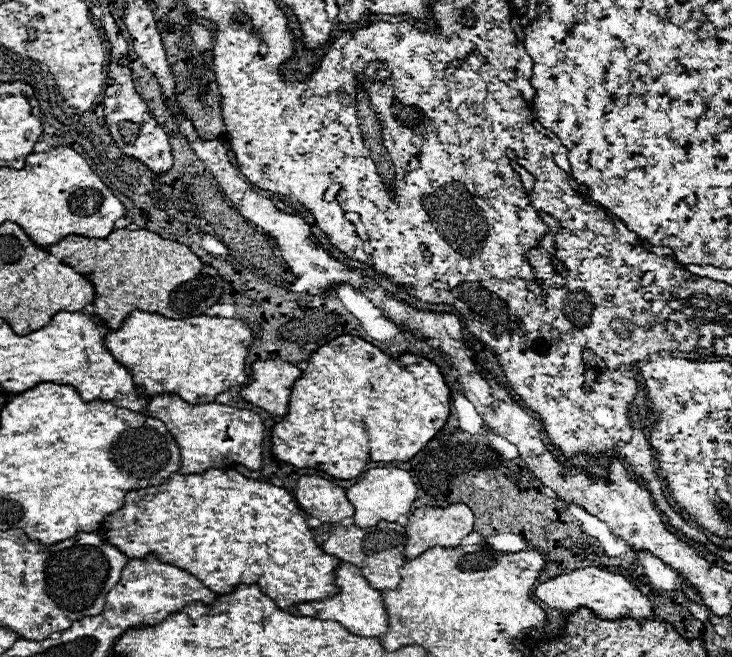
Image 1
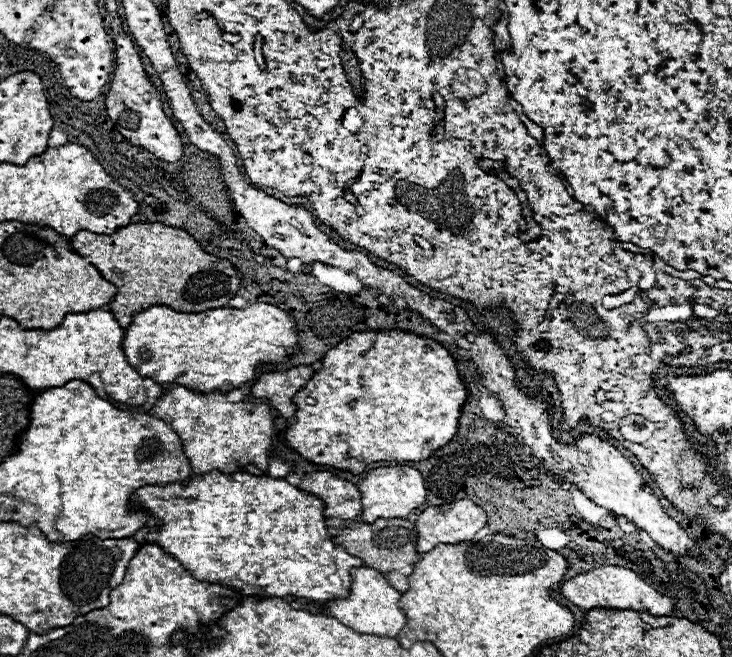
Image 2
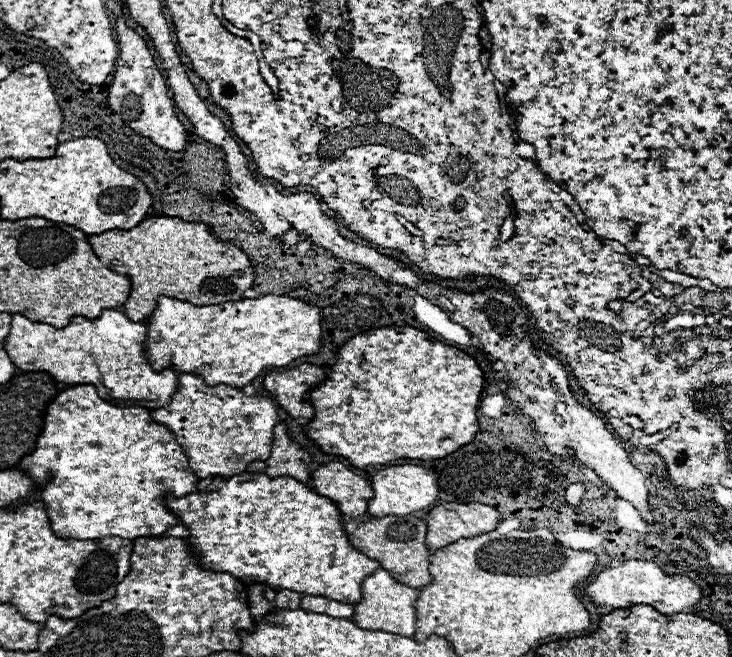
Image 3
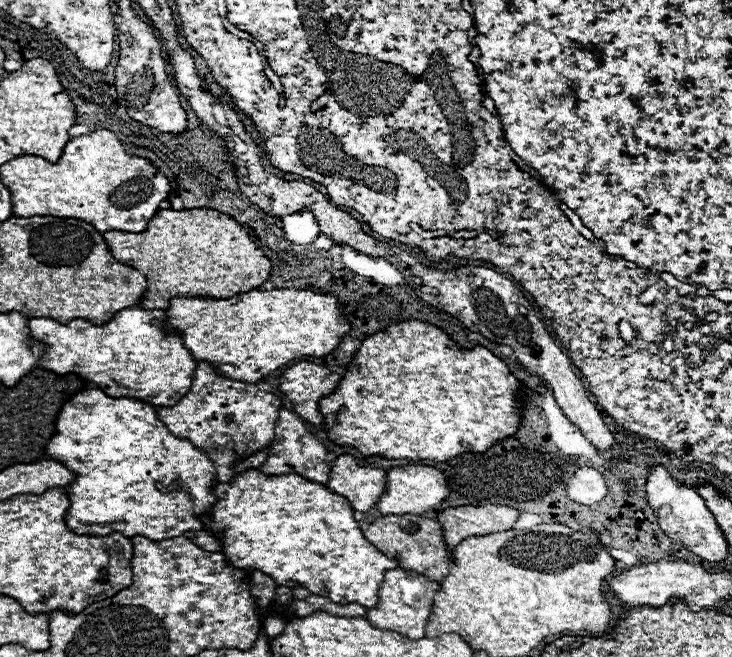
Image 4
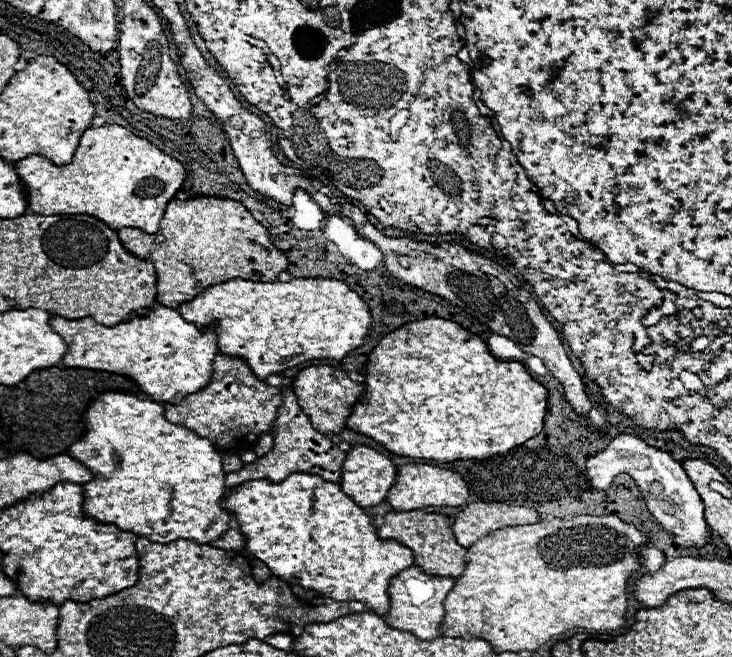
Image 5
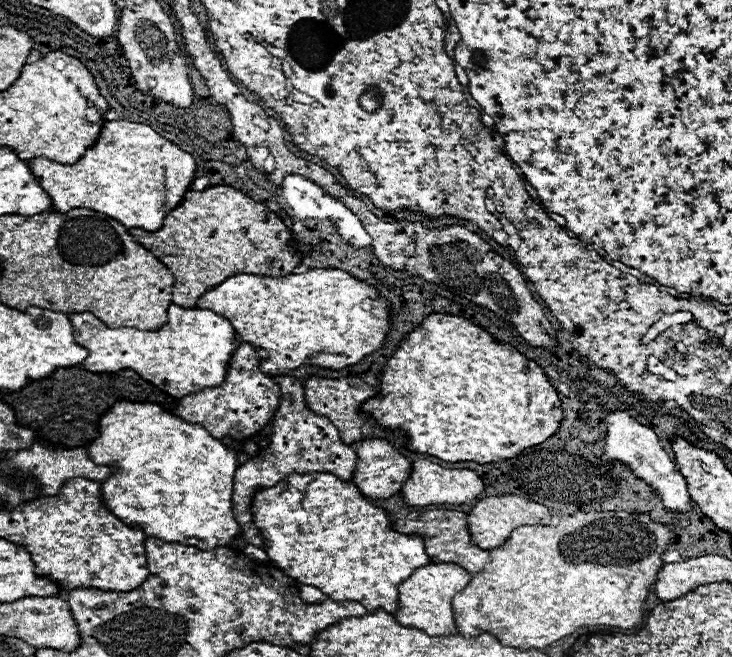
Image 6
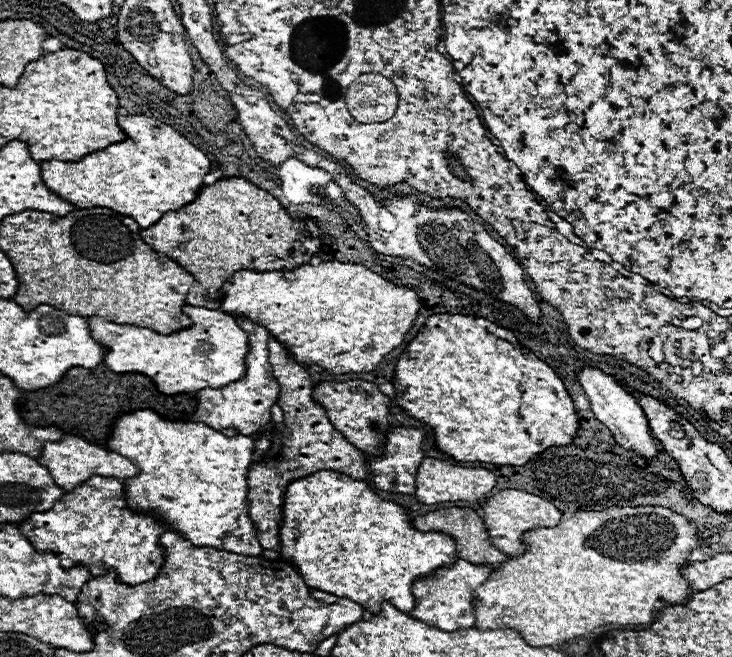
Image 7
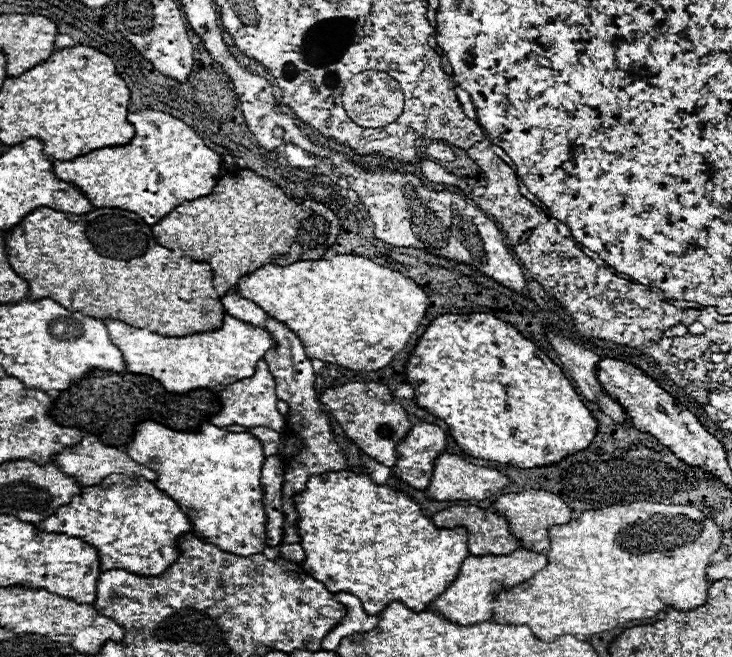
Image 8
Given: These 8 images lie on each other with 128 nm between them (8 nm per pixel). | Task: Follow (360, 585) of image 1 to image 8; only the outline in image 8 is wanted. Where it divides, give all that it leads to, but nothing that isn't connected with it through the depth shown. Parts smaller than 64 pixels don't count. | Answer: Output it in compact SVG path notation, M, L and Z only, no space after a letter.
M514 550L508 556L468 556L462 562L460 574L454 578L454 582L426 608L430 612L438 612L444 618L448 618L454 624L470 626L478 622L486 622L492 618L492 582L516 586L528 578L532 578L542 566L546 566L546 554L542 552L528 552L528 550Z

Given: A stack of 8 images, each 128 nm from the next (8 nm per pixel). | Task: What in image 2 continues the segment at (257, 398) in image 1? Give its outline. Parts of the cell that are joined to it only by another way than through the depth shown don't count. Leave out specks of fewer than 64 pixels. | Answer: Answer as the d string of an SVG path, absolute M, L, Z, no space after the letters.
M294 366L280 372L262 372L250 392L256 398L266 398L274 410L284 418L292 418L296 414L296 406L292 404L292 396L310 380L314 374L308 366Z

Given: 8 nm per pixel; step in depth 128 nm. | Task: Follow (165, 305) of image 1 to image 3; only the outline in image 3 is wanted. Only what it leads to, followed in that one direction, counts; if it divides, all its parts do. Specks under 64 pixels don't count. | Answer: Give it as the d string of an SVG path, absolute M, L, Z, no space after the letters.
M158 216L140 222L128 232L90 234L88 244L104 266L132 280L130 296L120 310L134 322L144 320L154 310L158 296L176 298L194 306L236 302L254 280L246 254L234 244L218 242L208 234L208 226L200 222L188 224L180 218Z

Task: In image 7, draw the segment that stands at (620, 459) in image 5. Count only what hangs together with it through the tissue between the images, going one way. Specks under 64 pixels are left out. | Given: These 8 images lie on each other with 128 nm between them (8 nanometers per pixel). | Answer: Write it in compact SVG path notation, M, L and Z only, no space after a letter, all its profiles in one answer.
M586 368L578 374L578 380L590 400L592 412L596 414L596 418L612 432L614 440L618 446L626 448L626 450L634 450L638 456L642 458L654 458L658 452L658 440L654 438L648 418L644 414L644 410L640 408L640 404L622 388L618 386L608 374L596 370L596 368Z

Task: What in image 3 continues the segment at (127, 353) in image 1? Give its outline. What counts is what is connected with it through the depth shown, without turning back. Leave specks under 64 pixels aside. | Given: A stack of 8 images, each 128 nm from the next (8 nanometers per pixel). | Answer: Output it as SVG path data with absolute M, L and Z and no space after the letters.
M262 296L254 300L224 302L216 306L192 306L172 298L160 298L156 310L146 318L146 354L156 372L174 368L178 374L198 374L206 384L228 384L242 388L250 384L266 366L288 366L300 356L320 350L320 310L288 296Z

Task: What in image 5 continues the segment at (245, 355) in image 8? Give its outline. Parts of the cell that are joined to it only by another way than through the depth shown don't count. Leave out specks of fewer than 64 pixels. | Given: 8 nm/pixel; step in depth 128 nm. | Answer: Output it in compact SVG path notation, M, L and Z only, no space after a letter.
M156 304L146 314L132 314L130 320L114 328L100 326L92 318L66 320L60 316L52 316L48 324L66 342L68 350L60 362L64 368L88 368L128 376L154 402L178 404L184 396L204 388L212 374L214 356L218 354L218 338L212 330L200 332L178 310L162 304Z

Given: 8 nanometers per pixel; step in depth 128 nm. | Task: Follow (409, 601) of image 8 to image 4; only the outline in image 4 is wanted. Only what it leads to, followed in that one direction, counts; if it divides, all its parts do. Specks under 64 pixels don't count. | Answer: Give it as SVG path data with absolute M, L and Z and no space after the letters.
M248 470L236 474L232 482L220 482L212 488L216 504L210 514L204 516L204 530L222 540L222 554L228 556L226 562L240 570L260 570L268 574L278 586L306 588L310 594L326 596L338 604L356 602L364 608L376 606L378 586L386 570L398 568L396 560L390 560L378 552L364 536L352 518L352 508L348 500L330 492L318 482L304 480L298 474L266 476L260 470Z

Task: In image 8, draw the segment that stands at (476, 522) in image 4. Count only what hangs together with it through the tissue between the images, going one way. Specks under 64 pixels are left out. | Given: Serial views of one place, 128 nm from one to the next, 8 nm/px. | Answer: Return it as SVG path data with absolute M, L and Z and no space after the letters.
M524 490L524 492L502 494L492 504L492 510L508 520L510 532L520 542L520 548L534 550L534 552L546 552L550 548L550 542L548 542L550 526L566 524L572 520L572 512L566 508L566 502L560 500L560 496L544 490Z

